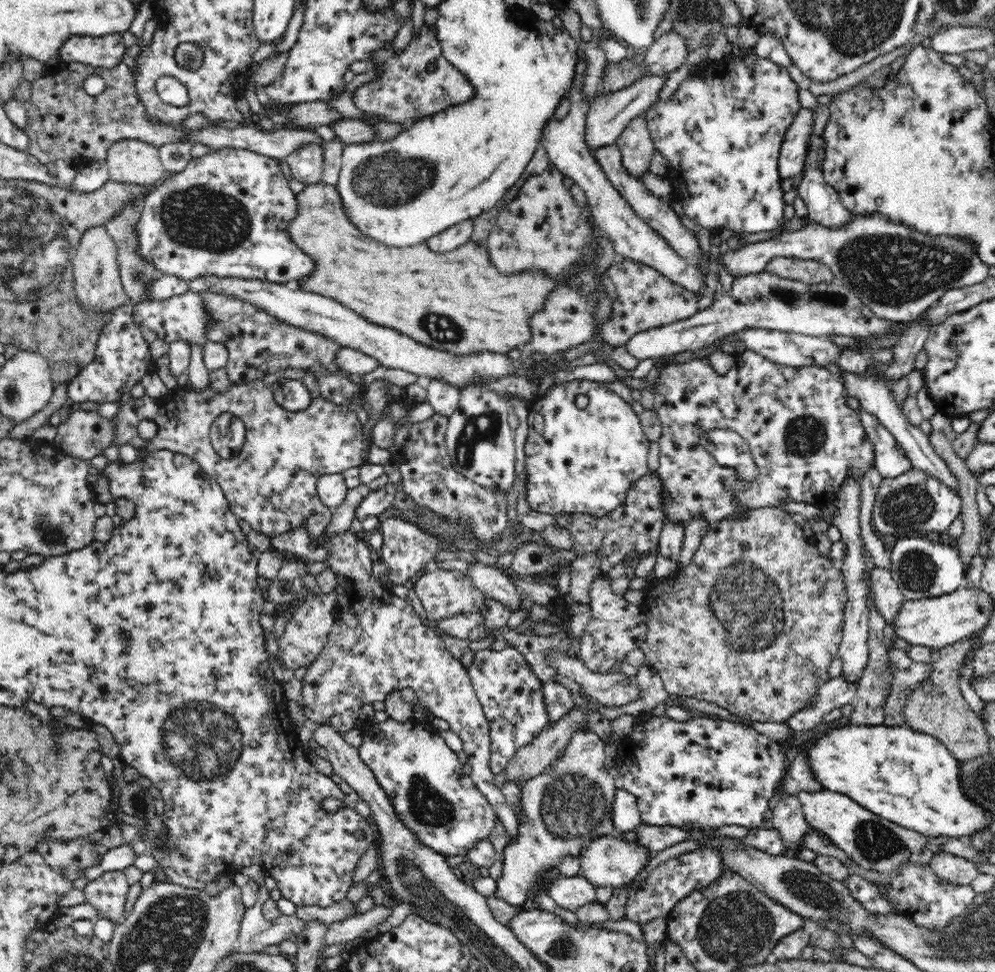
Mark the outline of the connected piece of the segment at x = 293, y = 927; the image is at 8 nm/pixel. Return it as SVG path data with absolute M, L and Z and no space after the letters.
M246 866L241 873L248 875L258 886L260 893L258 902L245 911L240 924L239 938L240 953L251 954L265 951L268 946L278 945L289 940L292 935L299 935L305 922L295 915L283 915L272 921L266 921L262 913L262 904L270 898L270 891L265 887L265 877L261 866Z

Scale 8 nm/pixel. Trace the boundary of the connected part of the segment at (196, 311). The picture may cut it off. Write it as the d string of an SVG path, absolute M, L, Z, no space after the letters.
M192 290L178 296L171 296L163 301L148 300L133 305L133 319L139 328L154 330L157 338L168 344L176 342L178 339L202 346L207 342L205 328L209 323L209 316L202 297L198 292Z

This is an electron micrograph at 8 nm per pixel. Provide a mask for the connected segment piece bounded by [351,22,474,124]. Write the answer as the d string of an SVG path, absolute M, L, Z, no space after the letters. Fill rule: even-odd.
M424 22L419 37L411 39L400 55L394 53L394 42L391 42L379 49L370 61L374 69L380 69L380 76L354 89L351 94L355 107L364 112L366 119L374 117L403 124L407 120L418 120L442 112L448 106L462 104L474 96L472 83L442 55L436 25L427 26Z

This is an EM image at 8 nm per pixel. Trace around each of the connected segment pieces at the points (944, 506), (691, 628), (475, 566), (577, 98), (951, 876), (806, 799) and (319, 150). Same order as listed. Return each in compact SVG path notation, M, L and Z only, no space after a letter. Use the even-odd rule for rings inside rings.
M911 468L898 478L882 479L875 495L871 519L874 520L876 531L889 537L946 533L952 522L960 517L961 506L960 495L949 486Z
M764 506L764 508L752 507L745 510L745 513L742 513L739 517L734 518L725 518L724 520L718 520L709 524L708 532L700 546L697 548L695 555L692 558L692 562L685 566L684 564L675 571L674 575L668 576L664 581L659 583L653 592L647 593L645 599L643 600L643 607L641 607L641 612L645 614L647 634L646 640L639 647L645 656L645 664L655 671L658 676L663 680L663 686L670 695L684 695L692 698L697 698L698 700L705 700L706 702L714 702L718 706L729 710L733 714L736 714L746 720L750 721L764 721L764 722L784 722L786 723L789 718L792 718L796 712L804 710L810 704L812 700L816 698L818 694L819 687L822 686L825 682L828 682L828 670L832 661L838 657L838 648L842 640L842 630L844 626L843 616L845 612L845 604L847 601L847 592L845 589L845 582L843 581L843 575L839 574L837 564L833 560L828 559L822 555L816 549L815 542L813 538L806 538L804 532L800 526L796 525L796 522L792 519L792 515L782 507L772 508L771 506Z
M474 561L468 563L467 575L472 579L475 587L485 596L498 600L506 605L512 612L516 612L520 606L520 593L510 577L507 577L500 569L490 567Z
M578 57L575 68L575 79L571 86L572 98L569 112L561 120L548 119L542 129L540 144L545 148L549 161L560 170L561 174L571 178L586 193L587 204L592 211L592 219L601 232L612 242L617 256L641 262L655 268L661 275L683 286L686 290L699 293L706 280L714 298L722 295L722 284L718 274L712 271L710 277L698 265L690 265L681 257L643 218L640 218L630 203L614 189L606 173L594 158L593 151L586 143L586 117L590 101L584 95L584 72L588 62Z
M938 851L929 862L939 880L968 886L976 879L978 865L962 856Z
M802 790L796 796L802 803L809 828L825 834L834 846L841 848L851 860L865 870L892 874L892 870L896 870L897 866L910 860L916 861L915 853L920 852L921 854L925 850L924 846L929 837L866 810L844 794L829 790L818 792ZM912 853L914 854L910 857Z
M318 143L300 145L284 158L296 180L306 185L317 183L323 176L323 148Z

